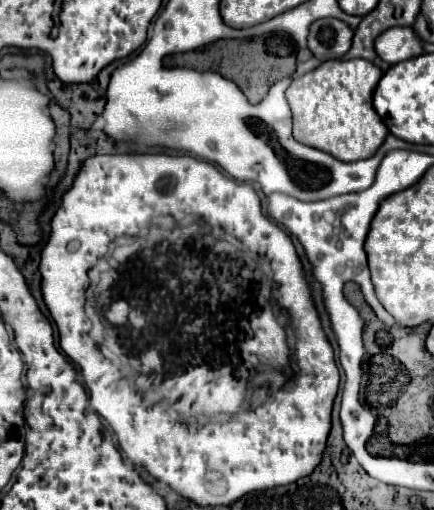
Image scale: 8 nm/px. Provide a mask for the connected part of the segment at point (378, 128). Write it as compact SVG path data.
M329 60L305 76L293 78L285 90L293 112L293 136L305 146L313 146L337 160L363 160L373 156L389 130L373 112L373 90L383 72L367 60Z

